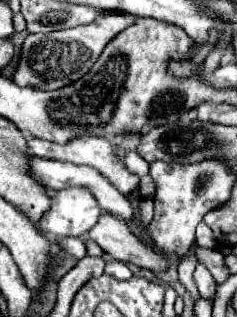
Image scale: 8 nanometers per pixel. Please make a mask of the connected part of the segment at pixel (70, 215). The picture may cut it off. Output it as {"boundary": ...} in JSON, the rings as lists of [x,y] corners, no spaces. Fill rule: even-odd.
{"boundary":[[[63,188],[53,194],[51,210],[41,228],[51,240],[87,234],[99,220],[101,208],[87,188]]]}

